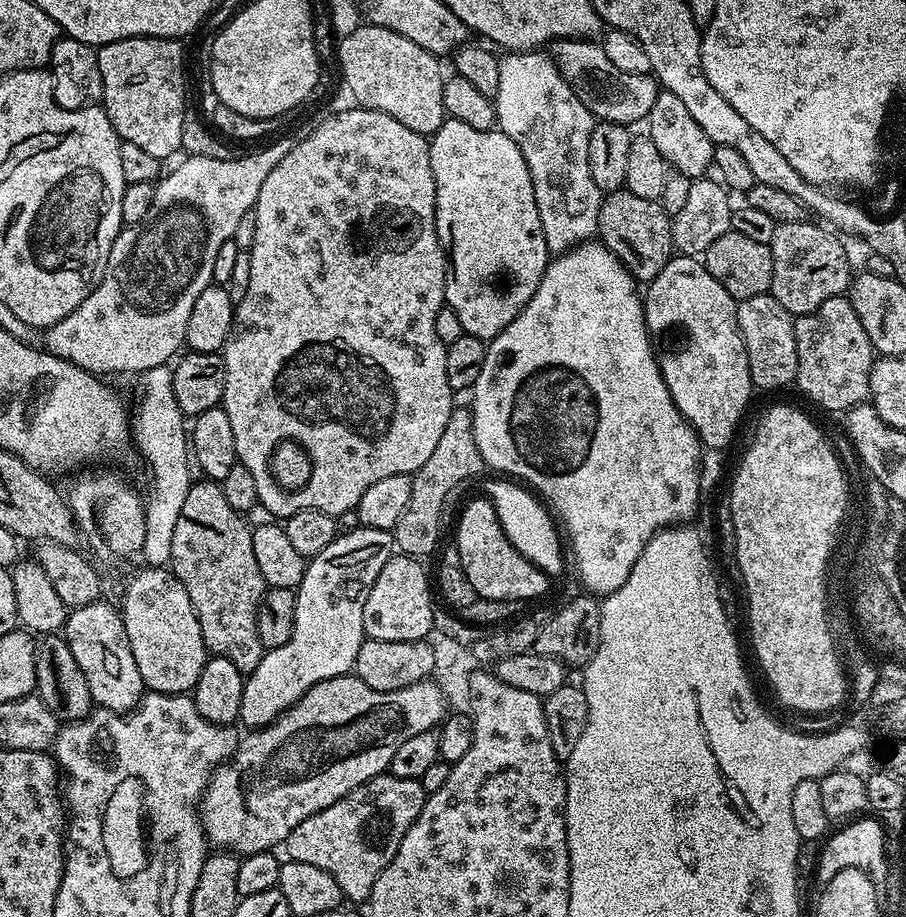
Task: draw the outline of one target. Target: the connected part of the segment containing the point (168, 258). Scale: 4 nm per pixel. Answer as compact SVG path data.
M280 140L253 156L240 154L230 161L191 155L184 158L168 177L165 175L155 185L146 218L137 224L121 227L99 284L78 310L66 314L62 322L47 328L42 336L43 347L58 358L101 378L107 377L107 372L147 374L153 368L165 367L185 347L186 322L190 322L198 294L212 283L218 250L222 250L224 243L232 238L242 216L255 209L258 190L262 190L266 174L282 162L289 147L289 141Z

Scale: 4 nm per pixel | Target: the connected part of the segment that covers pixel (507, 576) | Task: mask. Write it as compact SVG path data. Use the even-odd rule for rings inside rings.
M479 499L470 501L461 510L454 540L458 558L462 558L462 570L466 570L466 578L470 578L470 586L474 586L476 595L481 600L494 598L527 602L538 599L547 590L550 577L544 570L531 564L511 544L503 533L502 525L498 522L498 516L490 500Z

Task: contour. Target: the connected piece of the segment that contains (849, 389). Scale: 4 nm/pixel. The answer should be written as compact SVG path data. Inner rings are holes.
M835 296L818 310L795 317L794 338L798 342L798 374L794 381L814 403L828 412L847 413L855 404L869 399L870 374L874 363L874 349L851 299Z

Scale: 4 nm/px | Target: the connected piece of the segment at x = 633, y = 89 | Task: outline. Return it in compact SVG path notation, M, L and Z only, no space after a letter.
M608 55L604 64L600 64L600 60L588 60L588 64L572 60L572 76L564 77L570 90L578 94L582 106L586 106L586 110L590 110L597 121L635 126L639 120L640 123L647 121L658 91L657 81L647 71L644 72L627 72L619 68L616 60Z

